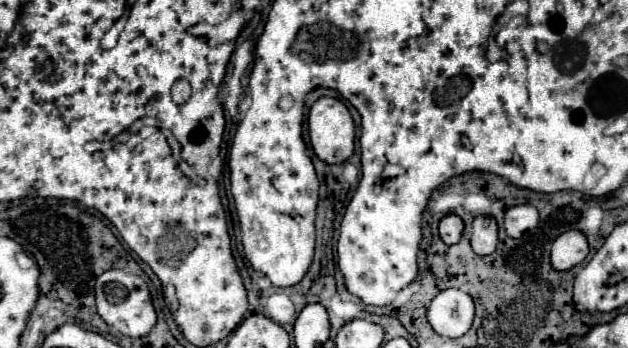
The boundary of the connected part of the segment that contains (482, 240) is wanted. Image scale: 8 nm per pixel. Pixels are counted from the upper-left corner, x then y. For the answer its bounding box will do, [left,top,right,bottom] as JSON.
[472,217,498,255]

